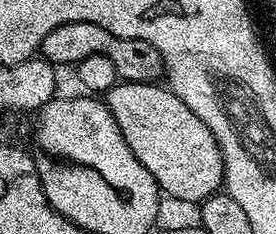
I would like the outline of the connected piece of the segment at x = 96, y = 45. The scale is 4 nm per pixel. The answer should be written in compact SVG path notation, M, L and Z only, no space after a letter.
M71 21L70 24L59 25L58 28L52 29L42 40L39 53L57 68L75 67L76 63L86 60L86 56L95 54L110 56L110 60L114 60L116 77L121 82L159 83L166 74L162 56L158 48L154 48L154 44L137 38L114 36L106 28L90 21Z

